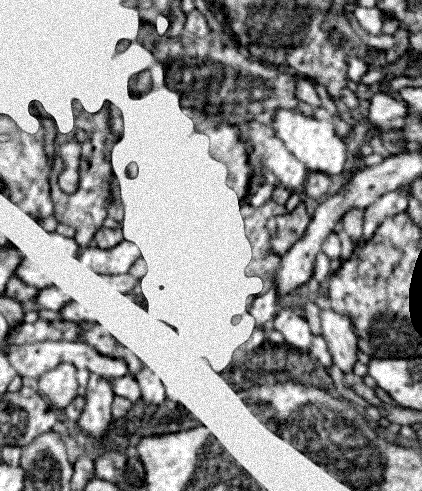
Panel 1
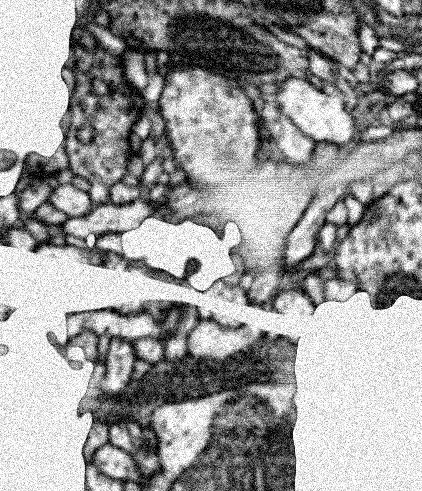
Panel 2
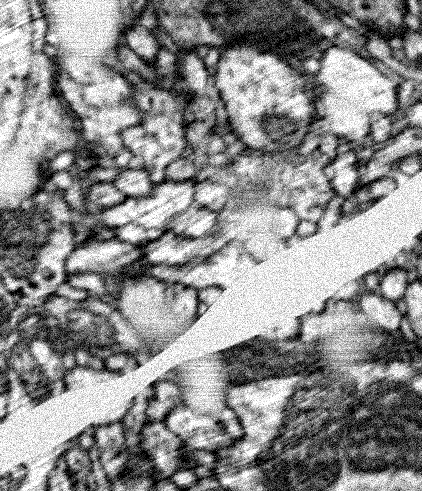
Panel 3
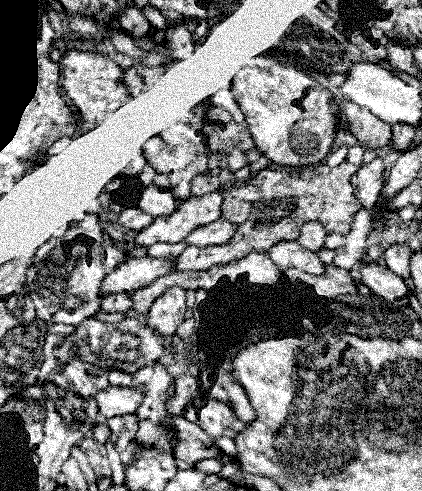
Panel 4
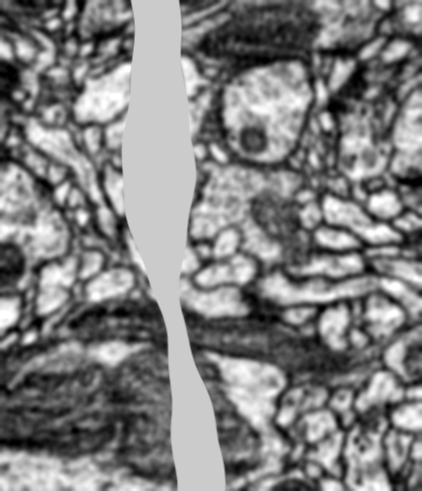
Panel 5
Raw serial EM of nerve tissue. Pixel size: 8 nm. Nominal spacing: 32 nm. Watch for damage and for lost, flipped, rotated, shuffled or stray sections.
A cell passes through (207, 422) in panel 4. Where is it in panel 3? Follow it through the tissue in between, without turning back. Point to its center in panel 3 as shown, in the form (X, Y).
(197, 431)

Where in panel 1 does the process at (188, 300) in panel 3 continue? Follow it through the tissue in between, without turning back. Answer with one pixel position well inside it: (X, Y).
(95, 420)

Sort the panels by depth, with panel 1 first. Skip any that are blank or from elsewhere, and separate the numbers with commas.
1, 2, 5, 4, 3

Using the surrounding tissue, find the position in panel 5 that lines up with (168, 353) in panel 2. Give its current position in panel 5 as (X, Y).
(276, 319)

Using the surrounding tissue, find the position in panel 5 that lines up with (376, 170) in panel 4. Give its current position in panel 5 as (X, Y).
(110, 174)

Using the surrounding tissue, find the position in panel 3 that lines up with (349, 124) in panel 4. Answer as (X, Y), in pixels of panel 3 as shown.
(325, 113)

